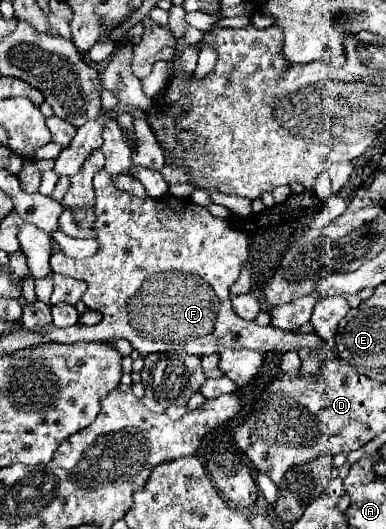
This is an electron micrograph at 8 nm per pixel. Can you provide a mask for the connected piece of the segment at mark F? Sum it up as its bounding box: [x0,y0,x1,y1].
[32,170,330,356]

